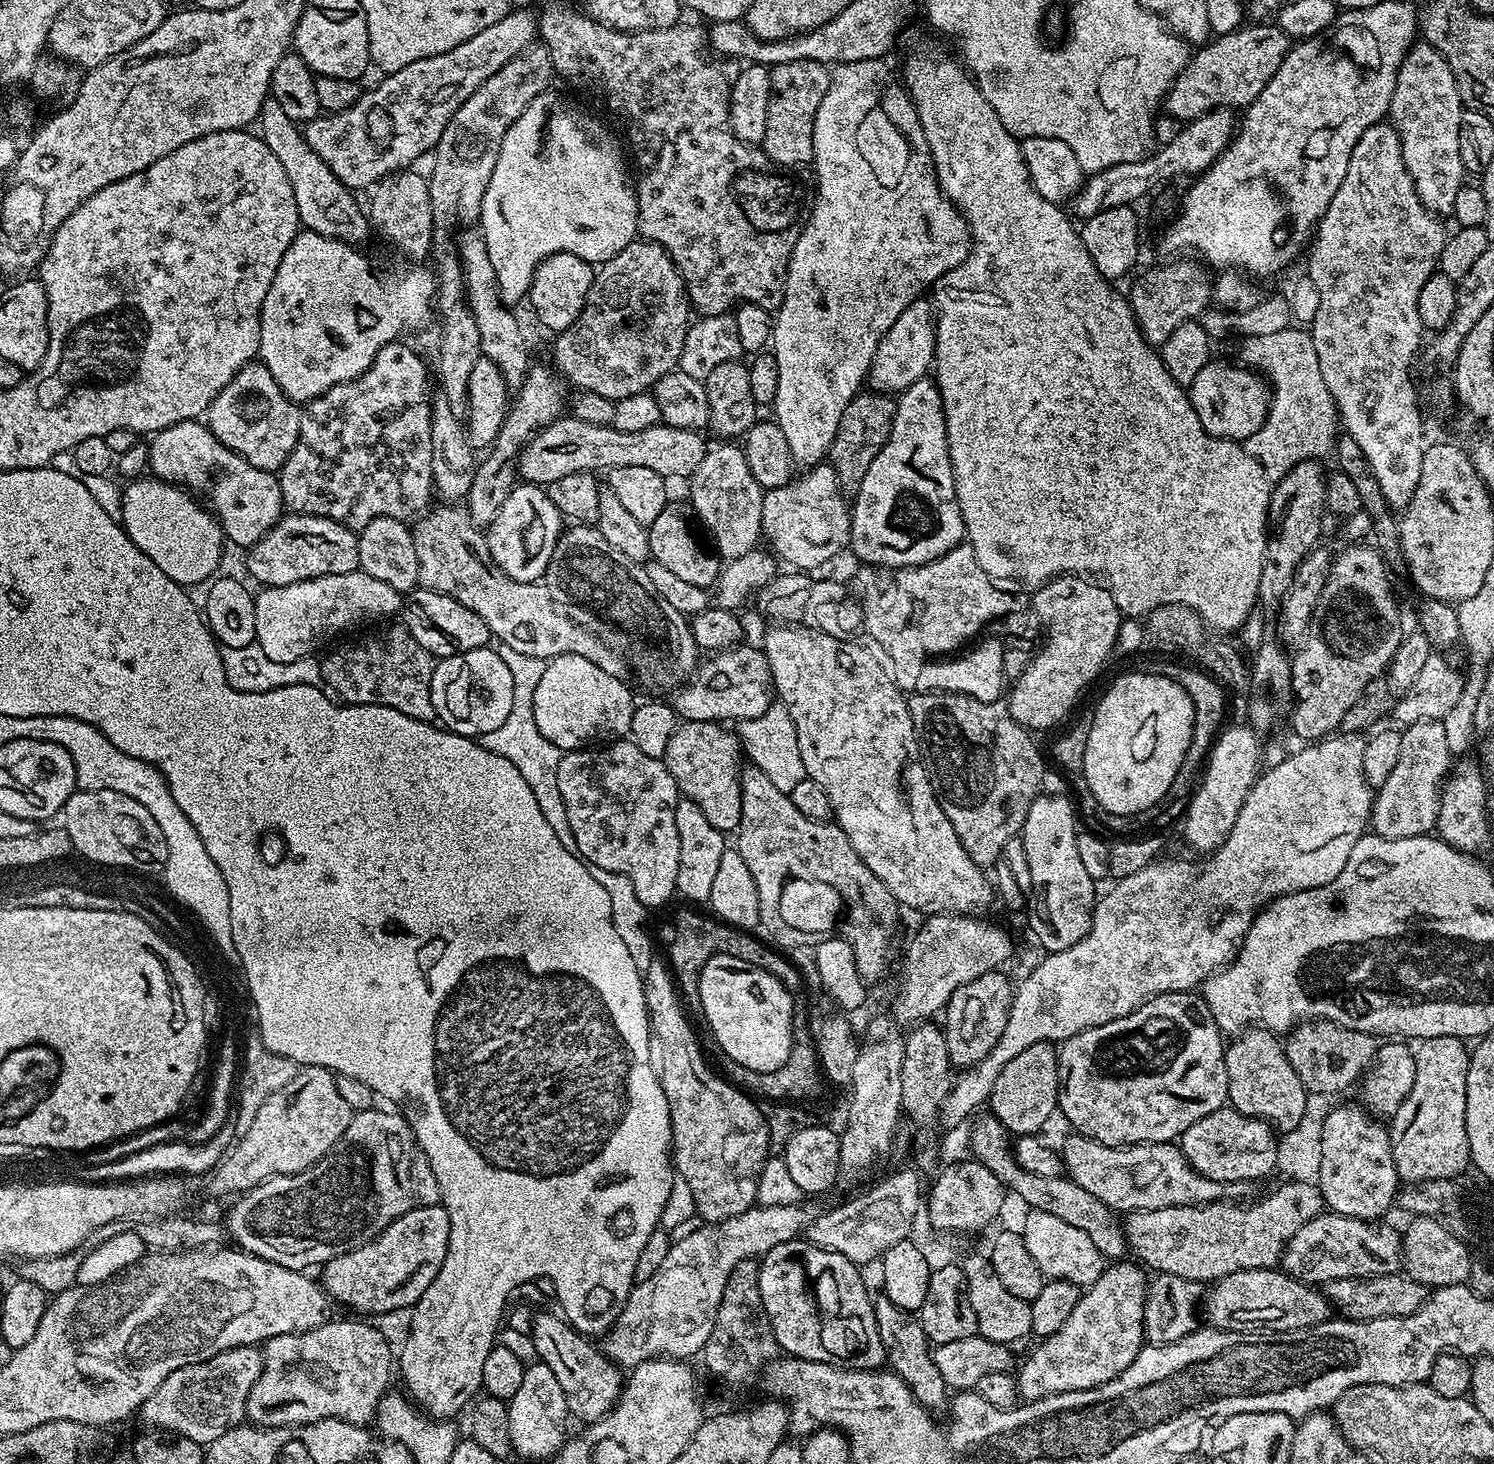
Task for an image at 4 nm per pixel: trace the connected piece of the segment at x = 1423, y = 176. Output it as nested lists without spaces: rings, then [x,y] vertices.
[[[1417,43],[1400,67],[1394,86],[1390,123],[1400,135],[1402,158],[1418,190],[1418,198],[1437,214],[1451,213],[1458,190],[1466,180],[1462,154],[1458,150],[1458,134],[1465,111],[1446,58],[1442,58],[1440,51],[1431,44]]]

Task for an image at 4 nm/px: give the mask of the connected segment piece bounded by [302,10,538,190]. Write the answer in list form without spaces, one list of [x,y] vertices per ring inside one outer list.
[[[510,10],[494,26],[480,30],[478,34],[474,34],[474,38],[468,38],[446,54],[418,58],[418,62],[410,62],[410,66],[402,66],[402,70],[387,73],[377,88],[372,88],[369,92],[367,89],[352,103],[351,108],[307,121],[302,133],[310,149],[351,190],[371,189],[377,181],[396,172],[398,166],[412,166],[419,156],[427,157],[442,138],[442,130],[446,130],[458,106],[462,106],[462,102],[466,102],[466,98],[470,98],[470,94],[474,94],[474,90],[478,90],[478,86],[482,86],[486,78],[494,78],[494,74],[498,74],[498,70],[506,66],[506,62],[533,47],[535,40],[532,39],[537,39],[538,36],[537,17],[528,12],[516,11]]]

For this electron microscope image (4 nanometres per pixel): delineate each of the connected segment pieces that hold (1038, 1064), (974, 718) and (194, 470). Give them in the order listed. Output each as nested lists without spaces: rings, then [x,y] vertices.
[[[1040,1041],[1022,1050],[1001,1074],[998,1074],[988,1108],[991,1115],[998,1118],[1010,1134],[1037,1135],[1050,1116],[1055,1115],[1059,1107],[1057,1058],[1055,1045],[1049,1041]]]
[[[913,695],[907,697],[910,718],[914,722],[928,775],[932,778],[932,789],[936,791],[936,797],[950,826],[954,826],[954,834],[958,834],[966,854],[970,854],[973,862],[981,866],[989,866],[995,860],[997,863],[1006,842],[1021,835],[1026,814],[1042,792],[1040,783],[1044,780],[1044,756],[1032,737],[1035,735],[1008,713],[1007,703],[1003,699],[983,704],[966,695]]]
[[[200,420],[178,422],[155,433],[148,444],[148,466],[156,480],[165,480],[168,484],[177,485],[203,498],[212,515],[219,520],[220,529],[223,530],[225,537],[231,543],[233,540],[241,550],[247,550],[258,543],[279,522],[286,508],[277,473],[258,470],[258,466],[250,466],[246,458],[230,450],[210,431],[207,423]]]

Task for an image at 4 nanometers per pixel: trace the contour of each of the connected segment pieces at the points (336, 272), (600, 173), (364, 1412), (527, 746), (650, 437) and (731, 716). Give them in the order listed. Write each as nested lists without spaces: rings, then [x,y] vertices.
[[[307,230],[301,231],[294,238],[294,242],[286,250],[282,262],[278,266],[278,274],[274,274],[274,282],[270,282],[270,290],[266,294],[266,302],[262,302],[260,311],[260,354],[259,359],[274,374],[281,390],[286,395],[297,402],[307,402],[313,400],[315,396],[321,396],[326,390],[338,386],[347,380],[353,380],[370,367],[378,350],[382,346],[397,343],[401,339],[403,332],[412,332],[415,328],[424,328],[434,320],[434,301],[436,298],[436,274],[431,267],[408,266],[412,268],[400,268],[397,272],[384,272],[379,276],[372,272],[372,264],[353,245],[343,244],[341,240],[320,236],[316,232]]]
[[[549,90],[534,98],[534,102],[530,102],[530,106],[526,106],[526,110],[516,119],[514,126],[506,130],[506,138],[502,138],[502,150],[498,154],[498,166],[494,166],[494,174],[490,178],[490,186],[486,186],[480,211],[478,228],[484,231],[484,248],[488,251],[489,262],[492,263],[491,275],[498,282],[502,298],[509,306],[516,306],[519,300],[523,301],[527,297],[536,268],[546,256],[553,256],[555,252],[573,252],[589,264],[599,266],[614,258],[614,254],[618,254],[638,236],[640,212],[636,209],[636,190],[631,183],[628,185],[628,176],[624,173],[624,164],[620,161],[620,148],[616,145],[615,138],[608,136],[607,130],[594,117],[587,116],[582,109],[575,108],[570,101],[563,100],[560,96],[555,96],[554,92]]]
[[[352,1318],[356,1320],[335,1320],[329,1319],[327,1322],[311,1328],[309,1332],[291,1332],[290,1334],[282,1334],[275,1336],[269,1340],[265,1340],[262,1345],[262,1355],[264,1357],[264,1365],[262,1366],[262,1374],[258,1374],[258,1380],[254,1382],[254,1386],[250,1390],[250,1398],[246,1402],[246,1416],[255,1427],[258,1428],[289,1428],[290,1426],[298,1426],[299,1424],[309,1424],[310,1422],[318,1422],[319,1420],[341,1420],[342,1422],[350,1422],[361,1426],[368,1426],[373,1423],[376,1415],[376,1407],[378,1407],[380,1399],[385,1396],[389,1389],[388,1378],[394,1372],[394,1348],[388,1345],[388,1340],[375,1328],[372,1324],[363,1324],[363,1319]]]
[[[502,643],[495,645],[498,658],[506,662],[506,667],[510,669],[512,679],[512,705],[510,715],[506,722],[498,726],[498,730],[490,730],[490,734],[479,737],[480,745],[494,754],[502,754],[502,758],[510,758],[514,762],[514,767],[518,769],[518,774],[526,778],[526,786],[530,786],[534,798],[538,801],[538,806],[542,809],[542,815],[546,817],[546,822],[550,822],[550,830],[558,834],[558,842],[566,846],[566,850],[576,852],[574,834],[570,830],[570,822],[566,818],[566,802],[562,802],[562,790],[558,790],[558,762],[562,755],[562,749],[554,746],[538,730],[538,722],[534,722],[534,690],[538,682],[542,682],[545,661],[539,656],[527,656],[518,654],[518,650],[513,650],[510,646]]]
[[[564,414],[550,426],[540,429],[520,449],[518,472],[525,481],[541,486],[558,482],[558,478],[566,478],[566,474],[600,474],[618,466],[646,466],[646,470],[654,470],[654,474],[665,478],[690,478],[694,470],[698,470],[706,451],[706,443],[700,436],[703,435],[699,431],[675,428],[663,422],[646,430],[627,432],[609,425],[592,425],[573,414]]]
[[[759,647],[726,648],[711,658],[701,659],[690,682],[675,693],[674,707],[677,717],[684,720],[715,720],[717,722],[739,722],[758,718],[774,703],[772,671],[768,659]]]

